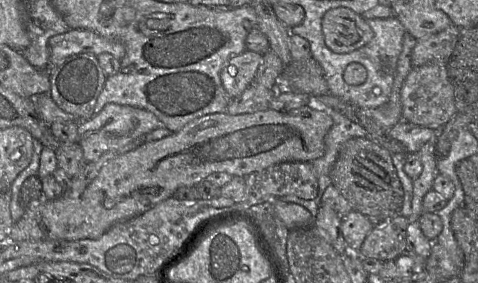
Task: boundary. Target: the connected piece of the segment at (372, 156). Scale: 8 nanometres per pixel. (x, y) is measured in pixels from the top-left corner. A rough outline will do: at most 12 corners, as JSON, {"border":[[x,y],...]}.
{"border":[[344,142],[332,184],[373,223],[400,214],[392,153]]}

